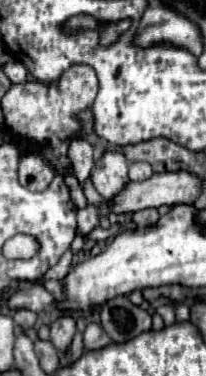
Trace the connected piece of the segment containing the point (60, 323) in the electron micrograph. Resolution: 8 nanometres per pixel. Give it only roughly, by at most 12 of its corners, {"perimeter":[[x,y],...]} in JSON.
{"perimeter":[[61,316],[51,324],[51,344],[65,352],[75,334],[75,320]]}

